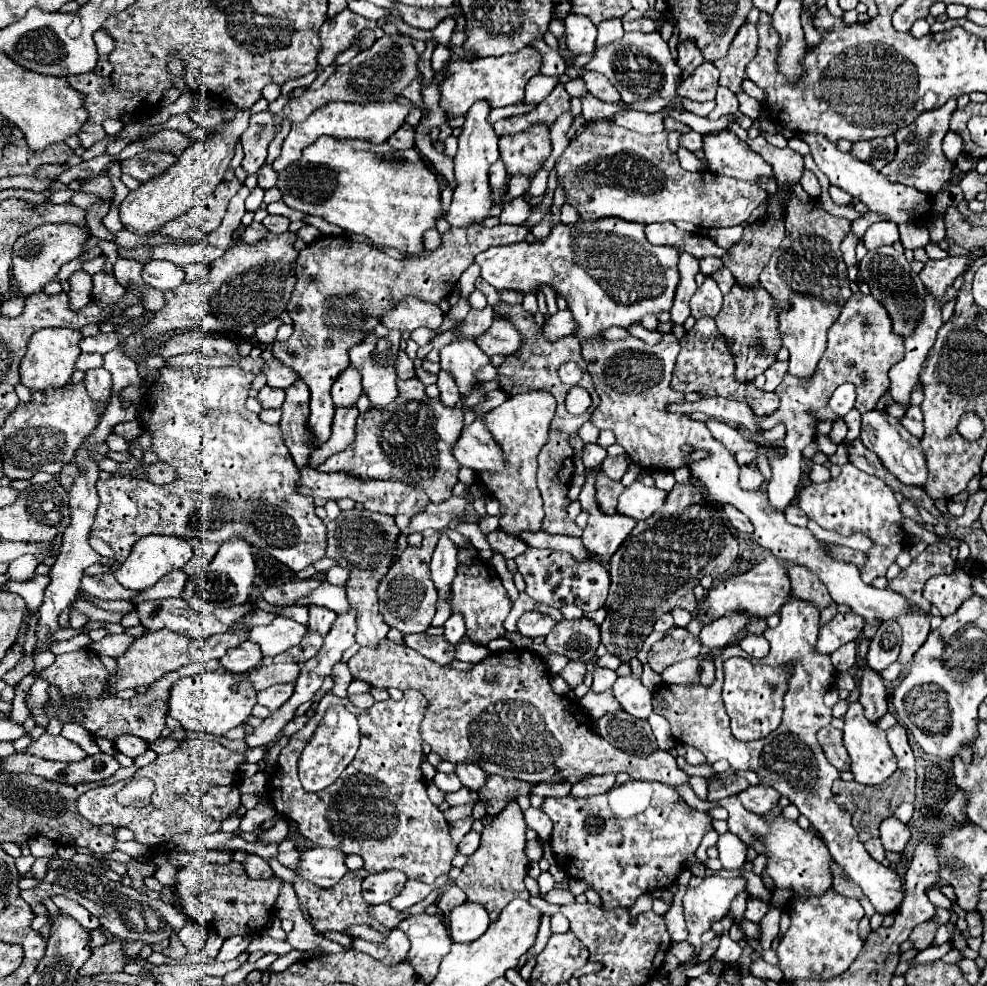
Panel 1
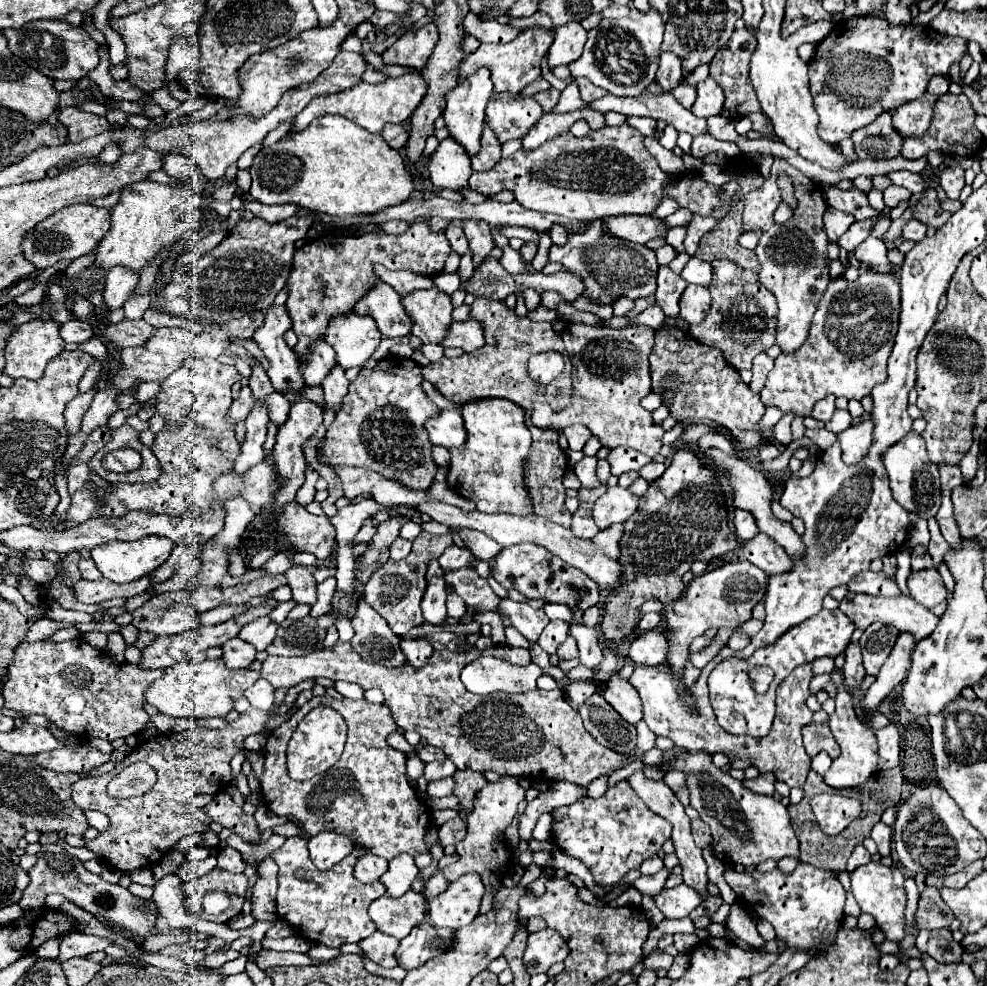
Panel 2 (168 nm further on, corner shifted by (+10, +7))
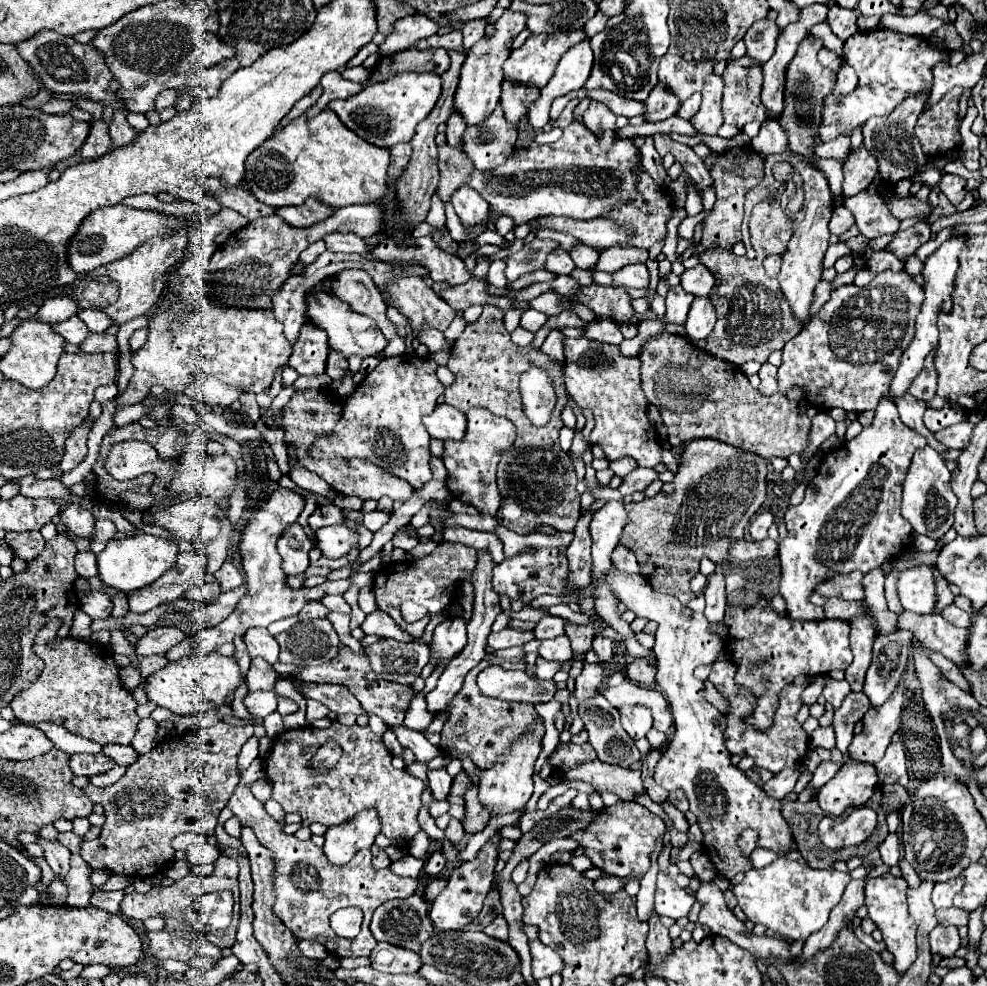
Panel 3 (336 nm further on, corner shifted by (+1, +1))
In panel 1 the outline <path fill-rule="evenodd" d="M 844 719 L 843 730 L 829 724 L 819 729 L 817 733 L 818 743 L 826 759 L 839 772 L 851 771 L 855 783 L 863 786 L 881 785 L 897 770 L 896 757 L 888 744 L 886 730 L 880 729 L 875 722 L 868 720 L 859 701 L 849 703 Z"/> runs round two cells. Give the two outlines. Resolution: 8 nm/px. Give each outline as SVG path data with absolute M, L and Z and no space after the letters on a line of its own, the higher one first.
M859 701L849 703L844 719L844 747L851 760L849 771L854 775L853 781L863 786L881 785L897 770L896 757L888 744L886 730L880 729L875 722L868 720Z
M830 724L826 725L819 729L817 739L832 766L839 772L850 770L851 760L844 747L843 730L836 729Z

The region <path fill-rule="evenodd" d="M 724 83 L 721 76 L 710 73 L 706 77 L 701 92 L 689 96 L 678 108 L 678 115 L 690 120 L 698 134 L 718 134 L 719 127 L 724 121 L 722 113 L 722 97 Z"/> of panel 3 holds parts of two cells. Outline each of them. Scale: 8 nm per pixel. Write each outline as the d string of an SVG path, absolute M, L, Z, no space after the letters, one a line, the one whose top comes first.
M710 73L702 85L700 94L702 100L698 112L691 117L691 124L698 134L718 134L719 127L724 121L722 113L722 97L724 83L721 76Z
M699 92L693 93L693 95L689 96L689 98L687 98L687 100L685 100L685 102L680 105L677 114L681 118L691 121L691 117L693 117L696 112L698 112L701 100L702 95Z

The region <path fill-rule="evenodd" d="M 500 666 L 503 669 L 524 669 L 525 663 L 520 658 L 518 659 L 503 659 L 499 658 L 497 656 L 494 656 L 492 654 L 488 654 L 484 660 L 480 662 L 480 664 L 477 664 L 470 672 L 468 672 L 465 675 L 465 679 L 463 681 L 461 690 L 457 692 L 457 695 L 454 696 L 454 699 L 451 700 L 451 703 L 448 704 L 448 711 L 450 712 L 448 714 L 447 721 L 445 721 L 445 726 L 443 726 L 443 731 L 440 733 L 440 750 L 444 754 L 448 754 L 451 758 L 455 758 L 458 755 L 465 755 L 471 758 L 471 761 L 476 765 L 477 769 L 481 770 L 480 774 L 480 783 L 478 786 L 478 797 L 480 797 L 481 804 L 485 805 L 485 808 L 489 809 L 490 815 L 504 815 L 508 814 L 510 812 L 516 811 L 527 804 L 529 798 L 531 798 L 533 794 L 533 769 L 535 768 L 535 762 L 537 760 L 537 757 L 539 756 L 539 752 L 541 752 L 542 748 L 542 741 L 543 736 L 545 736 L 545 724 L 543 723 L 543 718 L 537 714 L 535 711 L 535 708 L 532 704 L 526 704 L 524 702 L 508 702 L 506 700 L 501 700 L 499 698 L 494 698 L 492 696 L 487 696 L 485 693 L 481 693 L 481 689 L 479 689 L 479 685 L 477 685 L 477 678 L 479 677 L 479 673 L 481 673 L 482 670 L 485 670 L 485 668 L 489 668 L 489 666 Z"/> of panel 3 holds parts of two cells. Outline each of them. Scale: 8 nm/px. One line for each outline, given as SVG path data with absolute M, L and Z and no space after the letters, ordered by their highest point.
M488 654L480 664L465 675L461 690L448 704L449 717L440 733L442 753L448 754L451 758L466 754L481 771L492 768L493 761L501 756L502 751L506 750L513 740L520 737L521 733L525 733L528 726L533 724L534 719L538 716L532 704L508 702L481 693L476 682L479 673L494 665L503 669L524 669L525 667L524 661L520 658L503 659Z
M537 716L525 733L513 740L508 748L502 751L501 756L493 761L492 768L481 771L478 786L478 797L481 804L489 809L490 815L504 815L516 811L527 804L533 794L533 769L541 752L543 736L545 736L543 718Z

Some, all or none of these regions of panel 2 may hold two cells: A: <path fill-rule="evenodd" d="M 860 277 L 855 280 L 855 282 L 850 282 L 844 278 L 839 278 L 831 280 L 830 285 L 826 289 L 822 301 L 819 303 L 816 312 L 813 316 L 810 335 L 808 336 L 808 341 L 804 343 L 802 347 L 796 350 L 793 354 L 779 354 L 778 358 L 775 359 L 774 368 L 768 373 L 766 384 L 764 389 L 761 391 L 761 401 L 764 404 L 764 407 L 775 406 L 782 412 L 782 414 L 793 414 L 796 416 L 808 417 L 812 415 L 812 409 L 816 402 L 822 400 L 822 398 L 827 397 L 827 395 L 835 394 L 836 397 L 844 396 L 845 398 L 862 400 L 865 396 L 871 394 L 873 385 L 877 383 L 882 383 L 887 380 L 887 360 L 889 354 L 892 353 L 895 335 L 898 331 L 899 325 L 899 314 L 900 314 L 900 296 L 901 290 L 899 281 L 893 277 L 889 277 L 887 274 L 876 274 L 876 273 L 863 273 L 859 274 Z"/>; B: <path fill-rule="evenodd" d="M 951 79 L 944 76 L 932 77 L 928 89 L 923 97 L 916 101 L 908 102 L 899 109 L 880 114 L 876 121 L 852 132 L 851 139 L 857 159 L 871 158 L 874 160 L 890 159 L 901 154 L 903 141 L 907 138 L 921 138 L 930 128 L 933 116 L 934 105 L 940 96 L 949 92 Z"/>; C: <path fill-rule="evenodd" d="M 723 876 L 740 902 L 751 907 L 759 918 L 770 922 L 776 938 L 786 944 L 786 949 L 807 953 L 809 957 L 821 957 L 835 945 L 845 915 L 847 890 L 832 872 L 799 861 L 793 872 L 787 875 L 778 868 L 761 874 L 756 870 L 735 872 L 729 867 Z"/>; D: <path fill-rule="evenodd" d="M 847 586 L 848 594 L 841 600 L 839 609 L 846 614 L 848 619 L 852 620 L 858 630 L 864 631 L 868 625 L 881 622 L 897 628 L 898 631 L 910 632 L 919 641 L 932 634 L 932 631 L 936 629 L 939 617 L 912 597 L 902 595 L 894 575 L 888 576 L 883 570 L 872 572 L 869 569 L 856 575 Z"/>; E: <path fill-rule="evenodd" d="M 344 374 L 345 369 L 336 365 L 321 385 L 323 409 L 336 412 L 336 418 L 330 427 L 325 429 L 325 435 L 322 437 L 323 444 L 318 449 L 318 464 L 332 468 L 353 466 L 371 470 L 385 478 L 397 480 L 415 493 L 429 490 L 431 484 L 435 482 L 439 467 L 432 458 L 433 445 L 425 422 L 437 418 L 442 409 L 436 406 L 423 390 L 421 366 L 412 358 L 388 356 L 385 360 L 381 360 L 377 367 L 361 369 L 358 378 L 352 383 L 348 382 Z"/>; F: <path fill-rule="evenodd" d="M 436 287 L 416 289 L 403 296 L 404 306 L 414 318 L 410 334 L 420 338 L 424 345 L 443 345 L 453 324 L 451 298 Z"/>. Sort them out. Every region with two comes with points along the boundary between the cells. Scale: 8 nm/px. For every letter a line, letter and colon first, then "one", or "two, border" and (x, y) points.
A: one
B: two, border (893, 111), (891, 125), (903, 140)
C: one
D: two, border (849, 591), (887, 596), (901, 595)
E: two, border (349, 383), (347, 392), (342, 400), (342, 405), (337, 412)
F: one

